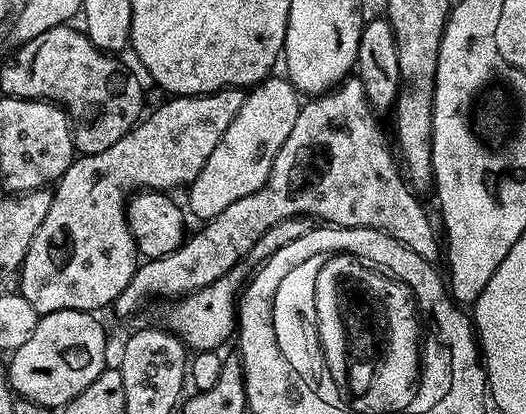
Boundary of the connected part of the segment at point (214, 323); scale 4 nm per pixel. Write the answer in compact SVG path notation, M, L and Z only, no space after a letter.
M269 235L258 238L258 242L248 251L247 261L240 261L222 278L212 282L210 286L202 287L196 292L171 301L169 303L171 305L166 310L167 329L173 335L180 337L185 345L193 351L215 351L221 347L220 344L227 338L231 328L233 331L236 324L238 295L252 272L251 267L248 268L247 264L249 262L252 263L252 266L263 264L270 255L269 242Z

